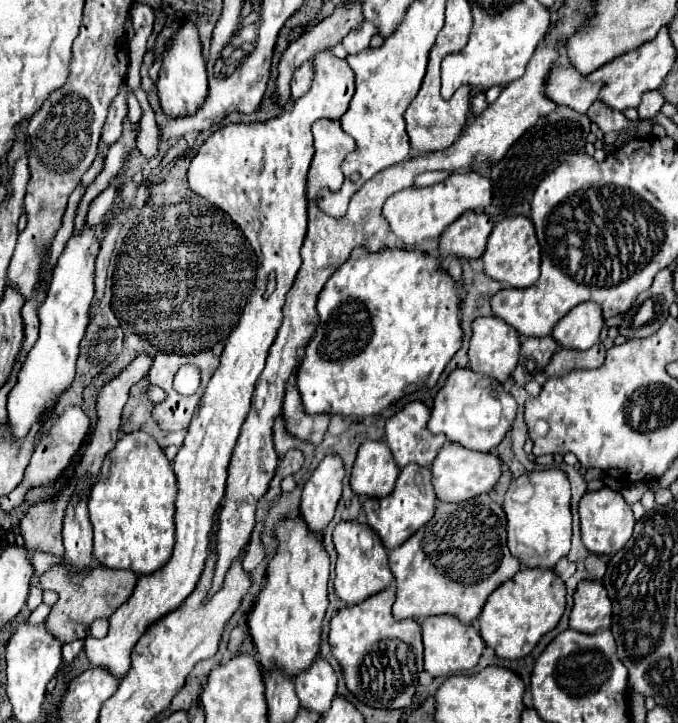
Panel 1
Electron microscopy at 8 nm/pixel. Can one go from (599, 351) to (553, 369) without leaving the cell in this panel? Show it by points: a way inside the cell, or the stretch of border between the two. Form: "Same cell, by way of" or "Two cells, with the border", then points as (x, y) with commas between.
Same cell, by way of (579, 358)

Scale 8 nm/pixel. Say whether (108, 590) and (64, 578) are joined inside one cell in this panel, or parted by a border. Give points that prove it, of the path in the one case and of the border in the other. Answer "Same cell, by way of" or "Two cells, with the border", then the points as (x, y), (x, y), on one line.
Same cell, by way of (84, 598)

